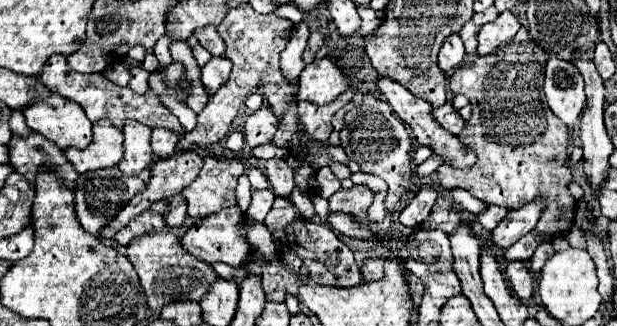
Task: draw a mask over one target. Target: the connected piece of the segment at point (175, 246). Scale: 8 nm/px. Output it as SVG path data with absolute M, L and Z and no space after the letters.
M161 231L161 233L149 233L149 235L139 235L127 245L127 257L133 263L139 281L145 289L149 307L161 309L167 303L179 301L179 299L191 299L191 301L201 301L205 291L213 285L213 279L217 279L213 267L209 263L203 263L189 255L179 239L171 231Z

